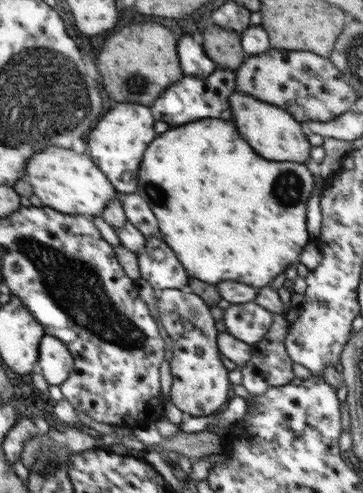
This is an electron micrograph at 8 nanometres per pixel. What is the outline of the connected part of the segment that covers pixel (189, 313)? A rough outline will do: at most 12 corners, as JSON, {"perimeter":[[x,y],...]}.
{"perimeter":[[161,290],[172,340],[171,402],[184,416],[229,401],[208,303]]}

